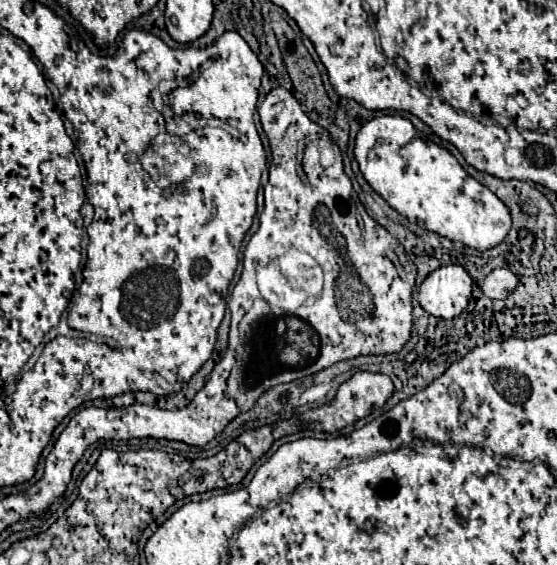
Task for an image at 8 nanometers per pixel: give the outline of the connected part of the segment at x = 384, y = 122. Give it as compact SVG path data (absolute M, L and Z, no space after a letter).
M384 114L366 122L356 136L354 154L366 182L374 188L374 192L380 194L398 214L406 216L410 222L420 222L426 230L470 246L474 250L490 250L498 246L510 232L512 218L508 206L494 192L474 180L448 150L426 140L424 134L418 132L408 118Z

